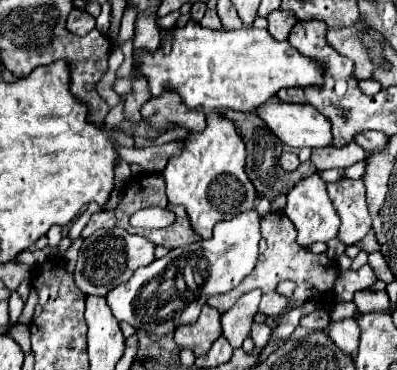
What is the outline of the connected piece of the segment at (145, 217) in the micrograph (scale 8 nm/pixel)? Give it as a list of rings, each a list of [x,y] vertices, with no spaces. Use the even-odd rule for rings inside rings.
[[[149,207],[134,213],[129,220],[133,227],[145,229],[162,229],[171,226],[175,220],[175,214],[165,208]]]

